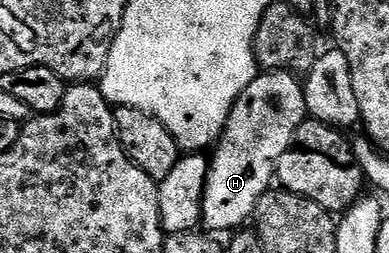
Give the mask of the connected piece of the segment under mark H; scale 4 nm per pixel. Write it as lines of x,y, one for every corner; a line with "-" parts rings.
261,72
252,80
250,87
246,87
246,91
238,95
228,116
224,132
221,133
210,157
208,178
202,199
202,215
204,216
202,225
205,230
213,234
224,233
227,229
236,231
243,226
240,224
247,217
249,220
255,214
256,204
262,199
264,193
269,192
271,185
268,184
273,184
277,163
282,159
282,155
286,155
286,151
291,149
293,141
296,140
296,129
307,117
308,108
304,98
303,84
291,73

